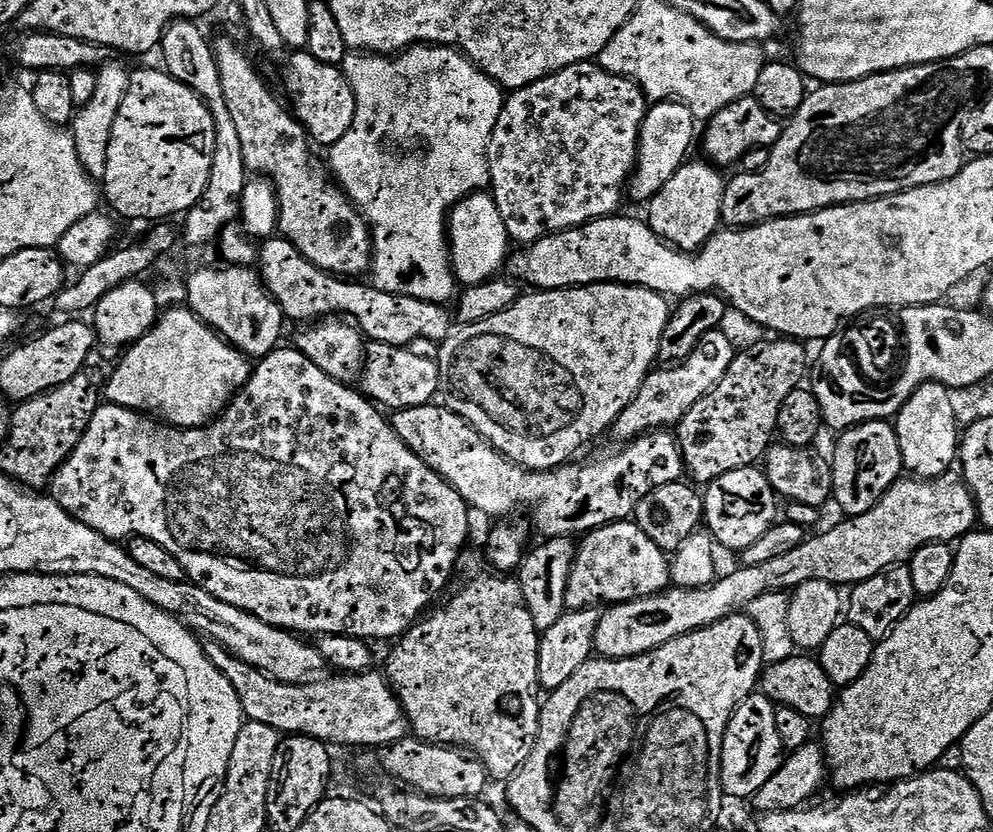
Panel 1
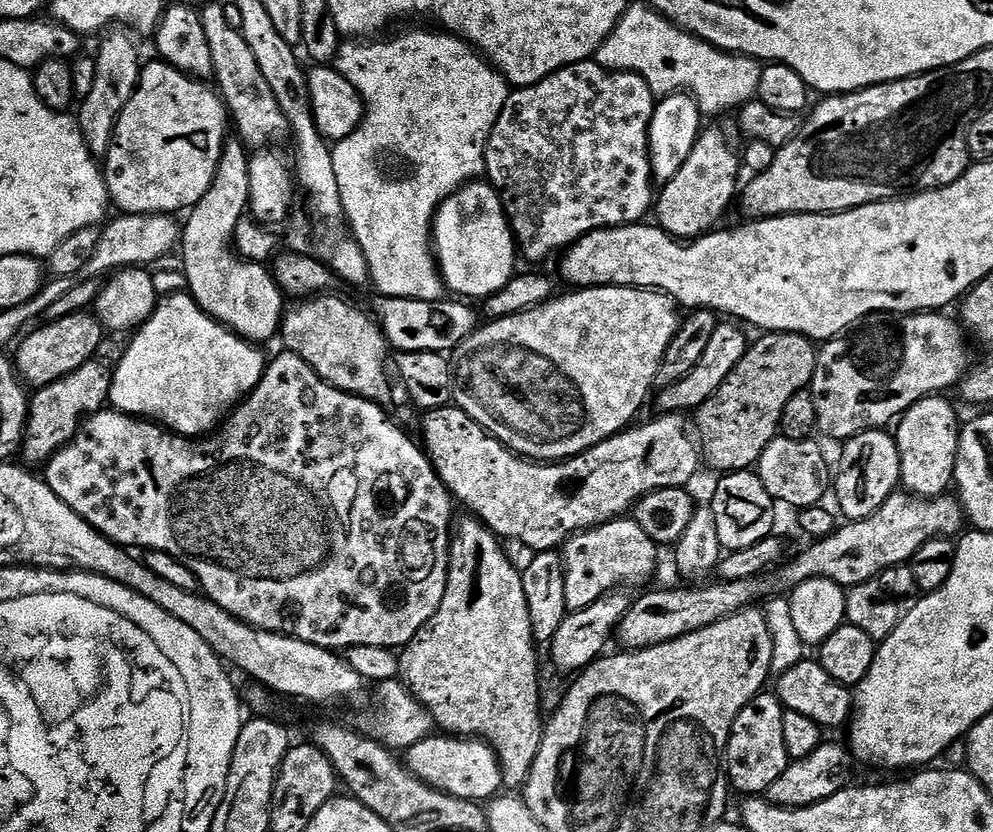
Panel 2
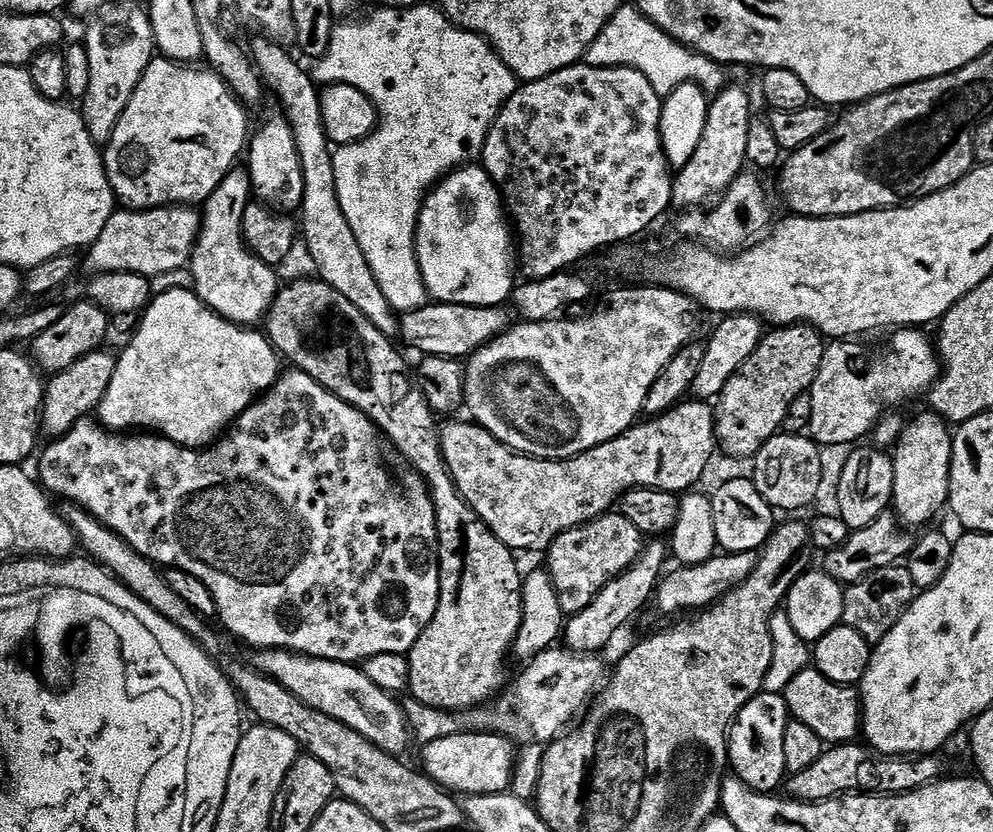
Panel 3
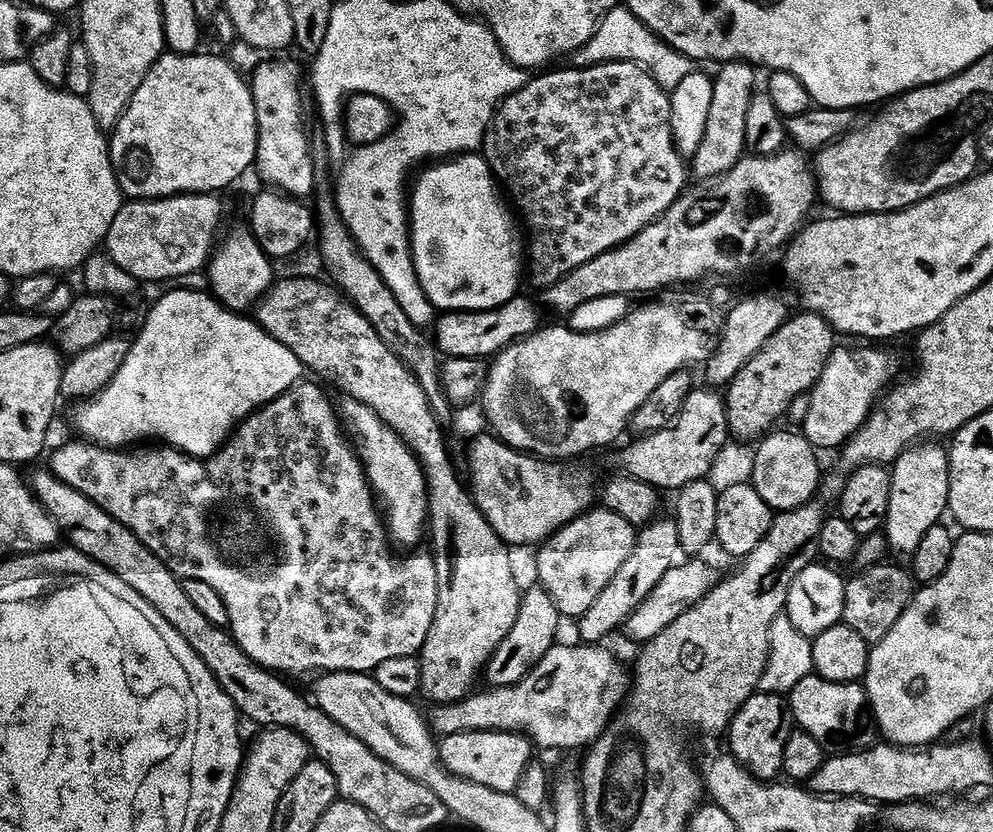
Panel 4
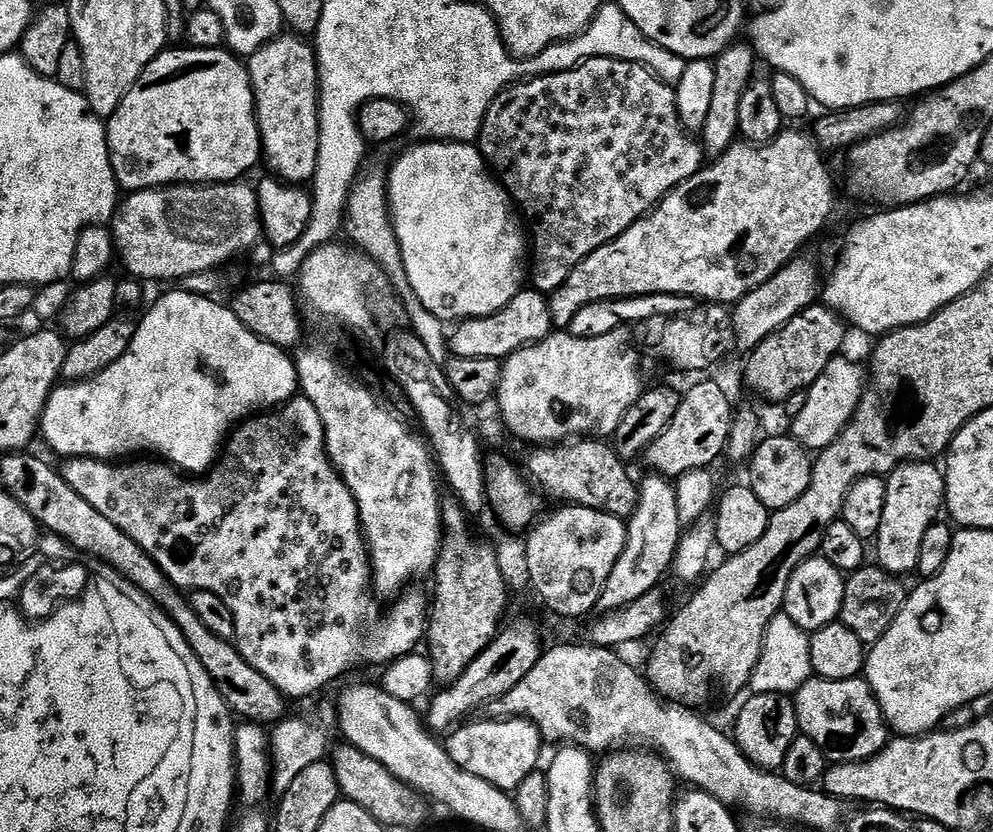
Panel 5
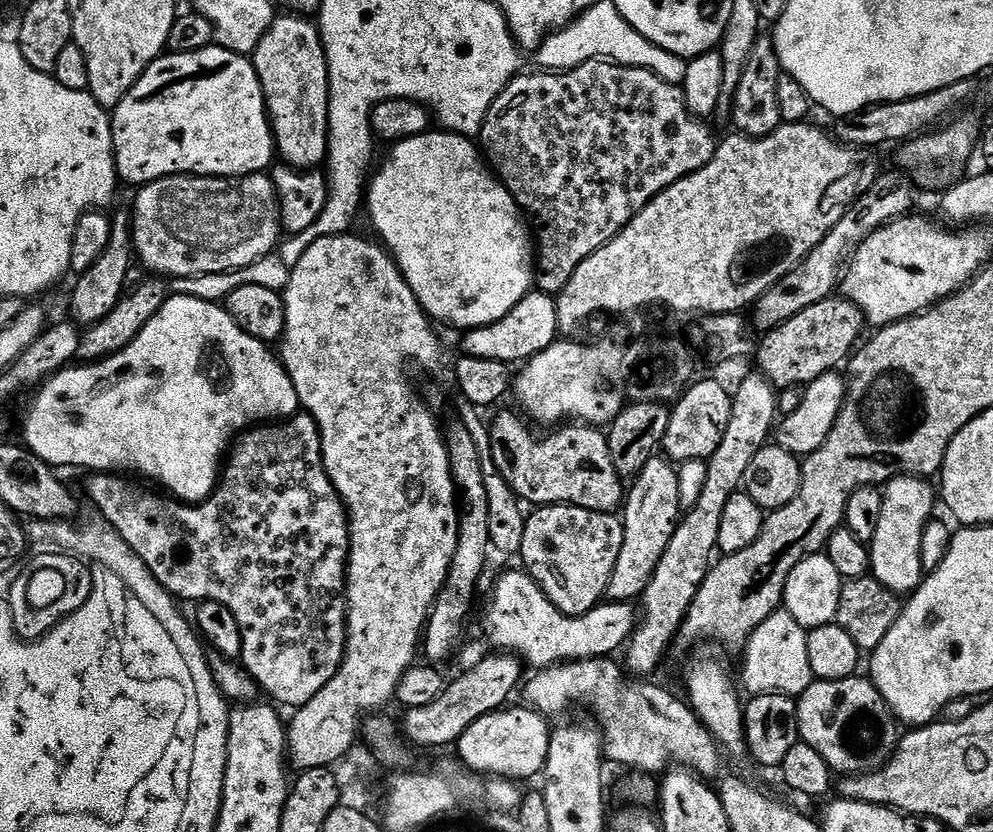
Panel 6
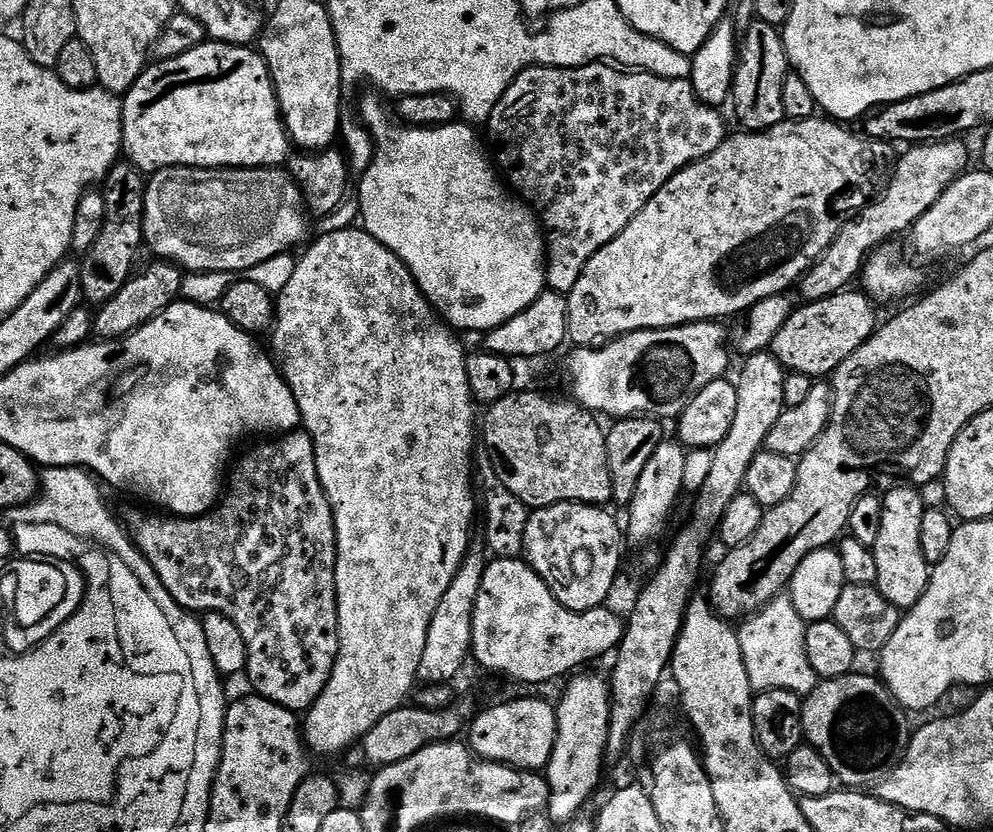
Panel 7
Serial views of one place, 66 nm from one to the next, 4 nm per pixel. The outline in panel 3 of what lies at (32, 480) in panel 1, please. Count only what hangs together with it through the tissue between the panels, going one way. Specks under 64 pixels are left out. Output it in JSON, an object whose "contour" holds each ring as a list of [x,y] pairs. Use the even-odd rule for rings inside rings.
{"contour":[[[97,350],[90,354],[86,354],[78,362],[74,362],[74,366],[70,366],[66,370],[55,373],[55,375],[45,383],[44,407],[40,409],[40,423],[43,431],[45,433],[47,431],[49,432],[49,437],[59,438],[64,436],[76,423],[99,409],[102,398],[110,386],[110,378],[114,378],[114,370],[116,369],[117,361],[115,355],[111,356],[110,353],[104,351],[105,350]]]}

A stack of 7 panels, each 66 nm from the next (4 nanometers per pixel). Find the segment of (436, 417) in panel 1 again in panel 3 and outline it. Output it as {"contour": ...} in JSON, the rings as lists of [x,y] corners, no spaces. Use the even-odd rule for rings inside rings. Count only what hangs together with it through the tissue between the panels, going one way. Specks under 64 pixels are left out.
{"contour":[[[695,398],[685,399],[662,416],[645,419],[645,424],[637,422],[618,438],[602,446],[594,446],[569,460],[535,460],[532,456],[524,456],[513,448],[507,448],[479,424],[456,419],[460,418],[449,419],[452,421],[439,429],[440,449],[446,458],[446,466],[464,501],[507,548],[517,553],[543,553],[562,533],[578,528],[587,521],[597,520],[599,516],[609,515],[617,507],[620,497],[633,488],[657,488],[677,494],[695,489],[712,460],[712,451],[718,448],[713,405]]]}

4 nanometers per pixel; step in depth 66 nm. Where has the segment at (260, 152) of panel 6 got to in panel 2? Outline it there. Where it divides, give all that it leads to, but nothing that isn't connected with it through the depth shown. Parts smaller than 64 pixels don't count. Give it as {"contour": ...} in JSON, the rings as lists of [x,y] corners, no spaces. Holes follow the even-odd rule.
{"contour":[[[145,63],[141,67],[135,81],[136,89],[130,92],[126,106],[116,120],[112,145],[102,164],[111,203],[115,207],[117,204],[121,213],[130,216],[180,214],[180,211],[195,208],[214,182],[222,150],[230,136],[228,110],[215,87],[192,79],[171,64],[155,63]]]}

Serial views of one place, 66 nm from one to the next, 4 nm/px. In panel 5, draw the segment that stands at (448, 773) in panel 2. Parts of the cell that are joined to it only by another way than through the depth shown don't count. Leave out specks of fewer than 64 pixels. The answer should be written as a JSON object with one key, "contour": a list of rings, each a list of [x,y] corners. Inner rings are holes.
{"contour":[[[483,718],[477,724],[464,722],[455,730],[447,733],[446,747],[450,758],[466,774],[474,774],[474,778],[482,778],[502,791],[515,793],[531,772],[537,771],[540,760],[540,744],[542,737],[538,726],[523,718]]]}

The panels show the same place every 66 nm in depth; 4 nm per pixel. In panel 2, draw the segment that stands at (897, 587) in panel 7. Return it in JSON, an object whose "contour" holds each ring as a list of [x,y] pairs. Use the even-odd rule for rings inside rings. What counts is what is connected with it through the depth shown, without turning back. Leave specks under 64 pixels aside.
{"contour":[[[940,394],[922,398],[899,417],[894,428],[900,455],[900,483],[903,491],[913,496],[943,496],[954,484],[960,433],[958,423],[956,424],[956,412],[951,404],[943,399],[946,398]]]}

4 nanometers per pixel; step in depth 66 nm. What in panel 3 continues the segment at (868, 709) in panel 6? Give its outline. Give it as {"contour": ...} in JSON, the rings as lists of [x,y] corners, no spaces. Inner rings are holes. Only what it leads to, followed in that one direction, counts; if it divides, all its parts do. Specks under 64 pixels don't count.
{"contour":[[[809,666],[792,679],[782,695],[788,703],[791,719],[810,726],[810,730],[814,730],[825,745],[847,744],[861,735],[862,709],[855,687],[830,682],[815,667]]]}

